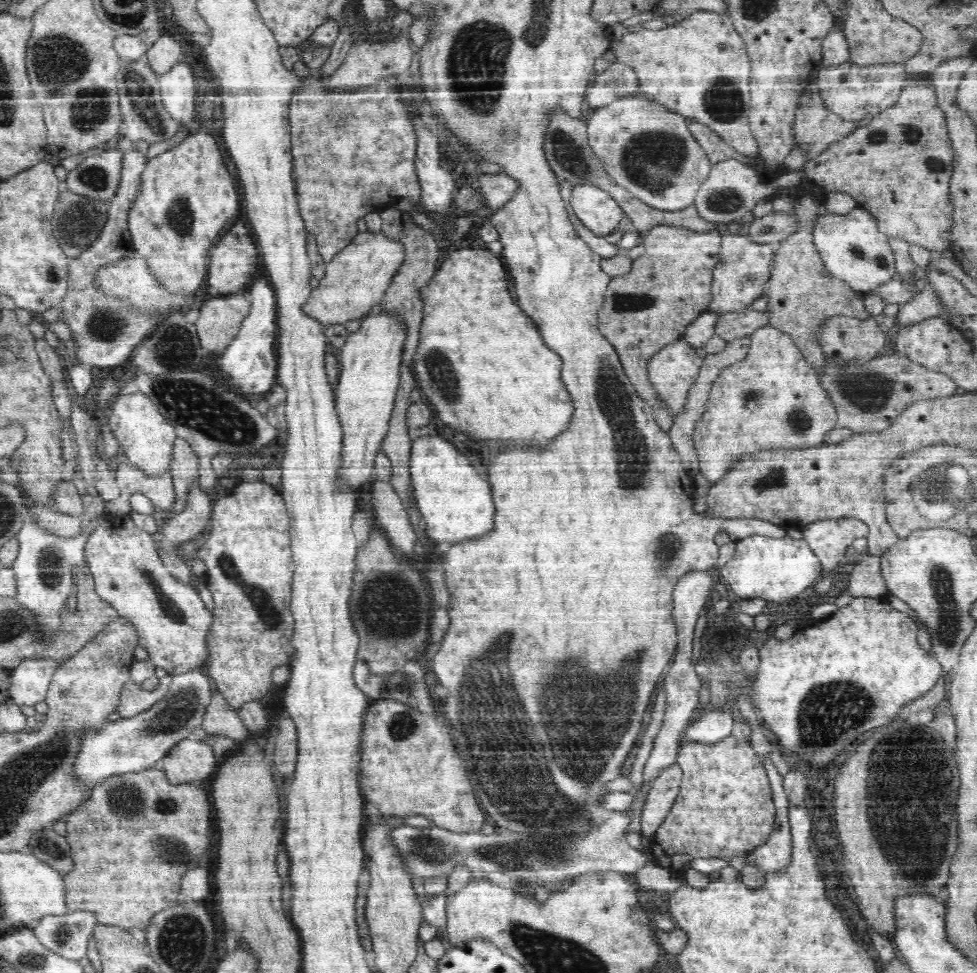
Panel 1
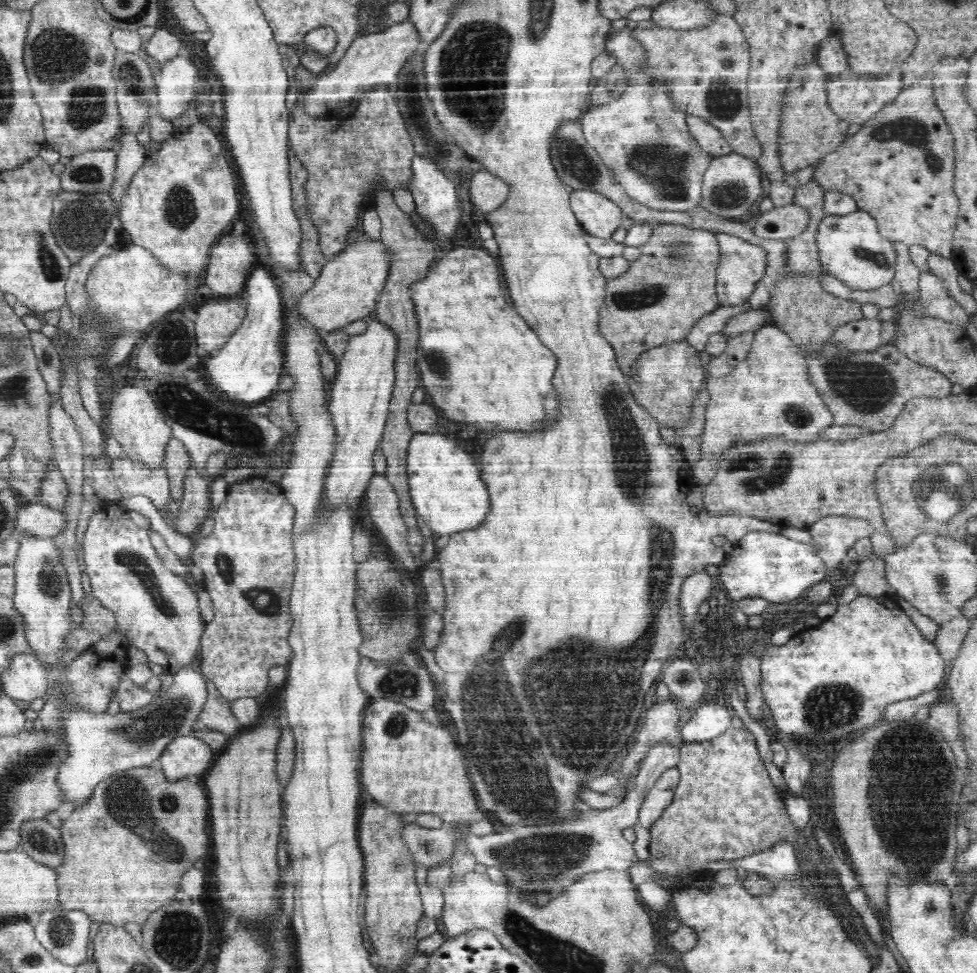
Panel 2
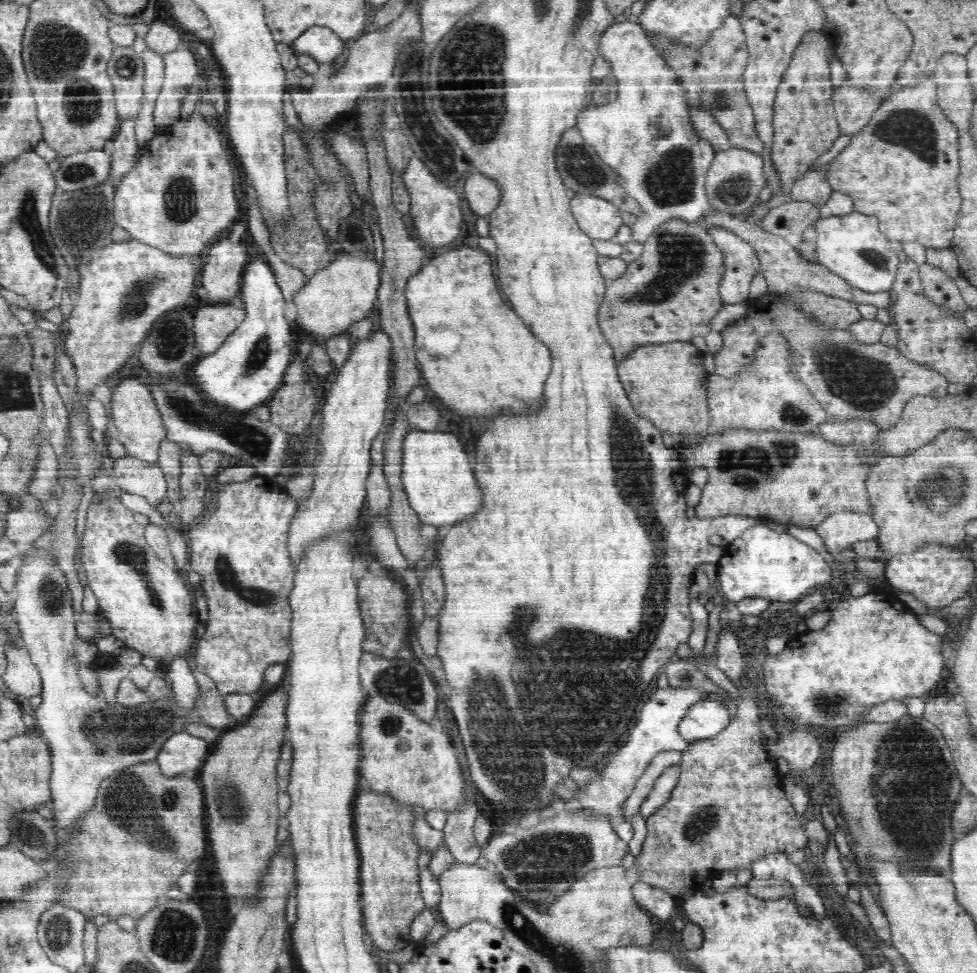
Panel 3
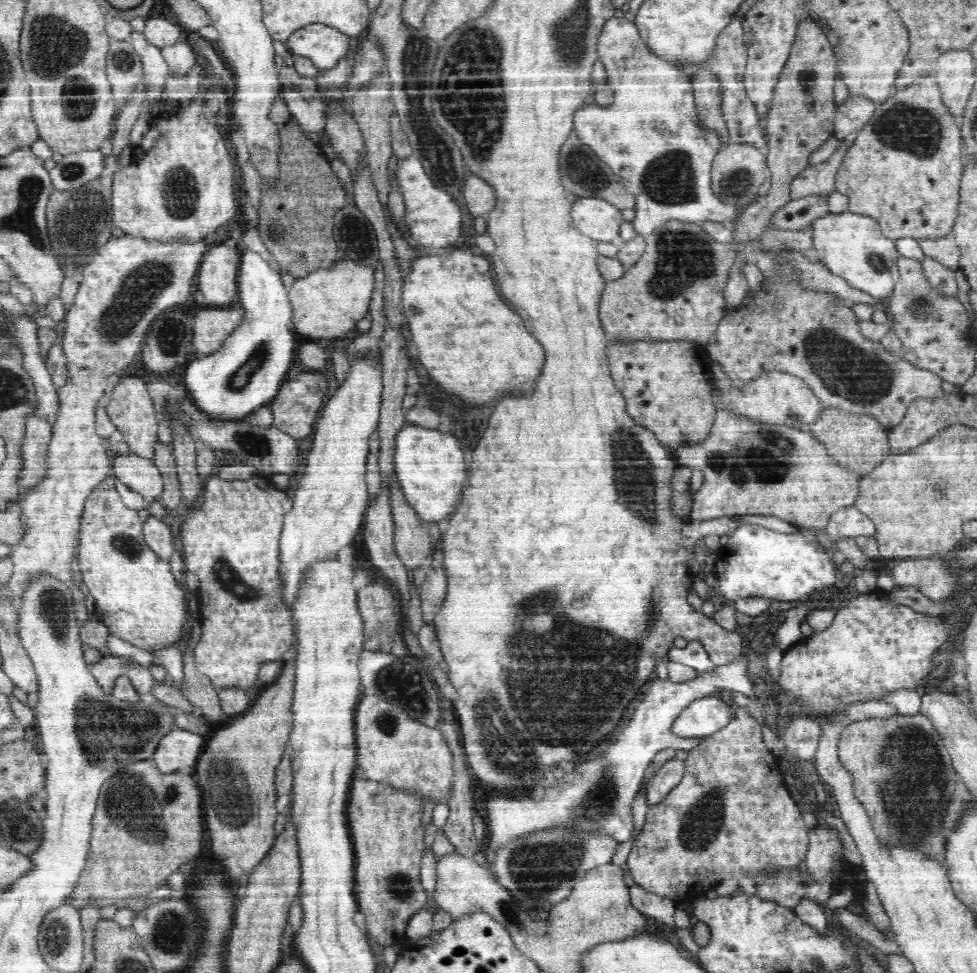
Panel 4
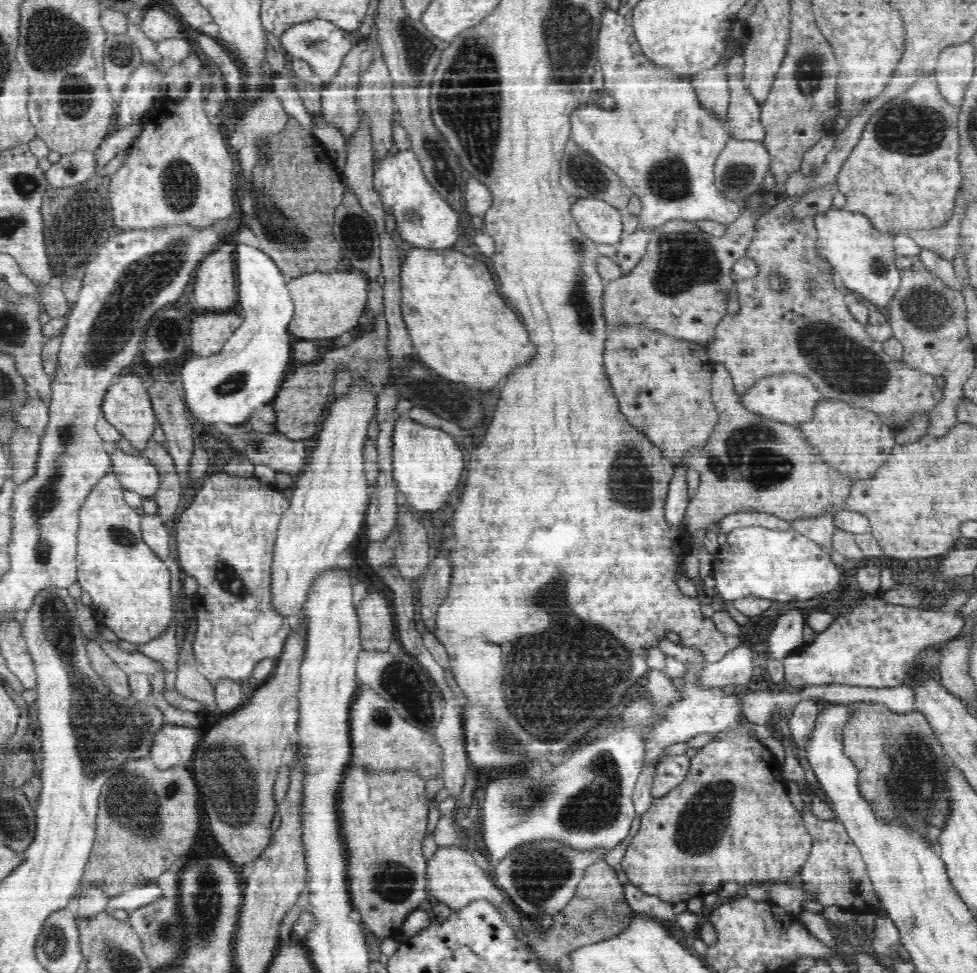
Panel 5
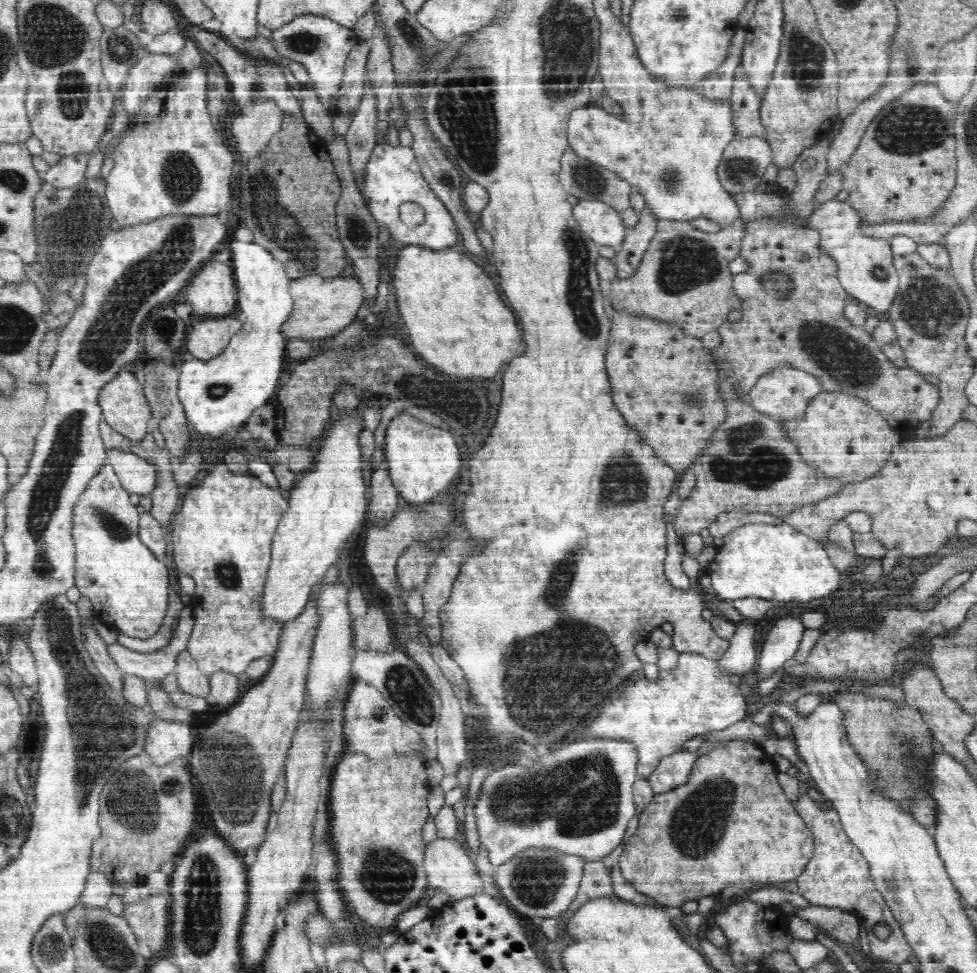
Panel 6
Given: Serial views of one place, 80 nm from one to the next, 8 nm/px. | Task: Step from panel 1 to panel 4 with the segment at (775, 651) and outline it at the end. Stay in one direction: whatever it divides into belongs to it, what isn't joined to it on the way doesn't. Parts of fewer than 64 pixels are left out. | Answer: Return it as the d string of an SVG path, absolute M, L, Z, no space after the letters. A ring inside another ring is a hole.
M873 593L862 594L848 604L842 604L840 612L835 614L832 626L826 630L816 631L816 636L804 637L798 646L790 652L784 652L781 660L782 676L778 684L782 690L792 692L808 712L816 712L822 716L838 714L846 710L848 704L858 701L881 700L889 692L900 688L922 688L920 684L930 676L934 664L932 654L952 636L954 624L943 622L947 615L929 616L918 614L905 605L892 603L890 599L880 599Z

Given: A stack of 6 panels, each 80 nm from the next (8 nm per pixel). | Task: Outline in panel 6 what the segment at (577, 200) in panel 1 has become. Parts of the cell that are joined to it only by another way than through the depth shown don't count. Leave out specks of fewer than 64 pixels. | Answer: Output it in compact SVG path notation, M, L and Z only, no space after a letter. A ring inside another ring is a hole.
M580 200L573 206L580 230L597 245L619 247L625 230L621 212L600 200Z

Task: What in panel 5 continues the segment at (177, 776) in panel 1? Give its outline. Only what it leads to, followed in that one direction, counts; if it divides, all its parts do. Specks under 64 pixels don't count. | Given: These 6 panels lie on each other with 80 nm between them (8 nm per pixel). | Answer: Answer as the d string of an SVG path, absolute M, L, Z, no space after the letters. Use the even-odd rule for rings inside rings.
M166 725L156 734L149 756L155 768L160 770L173 769L176 766L189 769L197 746L196 730L182 725Z

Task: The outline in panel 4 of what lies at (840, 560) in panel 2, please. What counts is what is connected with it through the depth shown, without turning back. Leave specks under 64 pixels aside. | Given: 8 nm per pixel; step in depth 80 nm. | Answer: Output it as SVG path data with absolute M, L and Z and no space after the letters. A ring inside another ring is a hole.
M853 506L835 512L824 529L833 545L840 538L870 538L876 532L875 524Z

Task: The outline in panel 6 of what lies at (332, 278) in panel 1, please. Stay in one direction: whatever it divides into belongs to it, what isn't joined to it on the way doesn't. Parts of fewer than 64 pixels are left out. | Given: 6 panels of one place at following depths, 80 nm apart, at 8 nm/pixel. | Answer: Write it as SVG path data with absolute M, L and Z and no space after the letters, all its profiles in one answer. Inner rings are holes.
M314 274L305 278L294 279L289 285L294 308L281 331L290 339L312 341L325 339L342 332L356 318L362 303L367 303L365 290L356 276L337 276L334 279L323 278Z

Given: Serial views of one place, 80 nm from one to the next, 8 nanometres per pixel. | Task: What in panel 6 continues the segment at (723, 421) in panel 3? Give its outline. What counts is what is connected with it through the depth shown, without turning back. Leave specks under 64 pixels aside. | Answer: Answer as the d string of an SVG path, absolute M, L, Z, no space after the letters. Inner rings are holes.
M782 365L760 377L745 398L756 412L767 414L781 422L805 417L809 402L821 392L822 383L812 374L795 369L792 365Z

